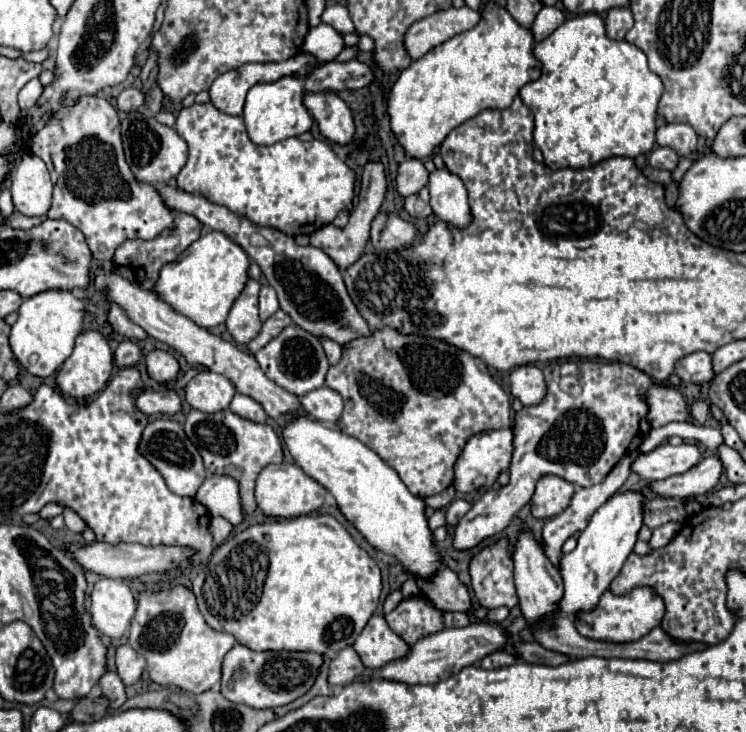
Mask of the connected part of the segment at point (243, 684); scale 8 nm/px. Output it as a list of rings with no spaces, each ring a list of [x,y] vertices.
[[[235,644],[225,656],[221,692],[227,700],[251,708],[285,706],[303,696],[319,676],[323,656],[317,652],[253,652],[243,644]]]

